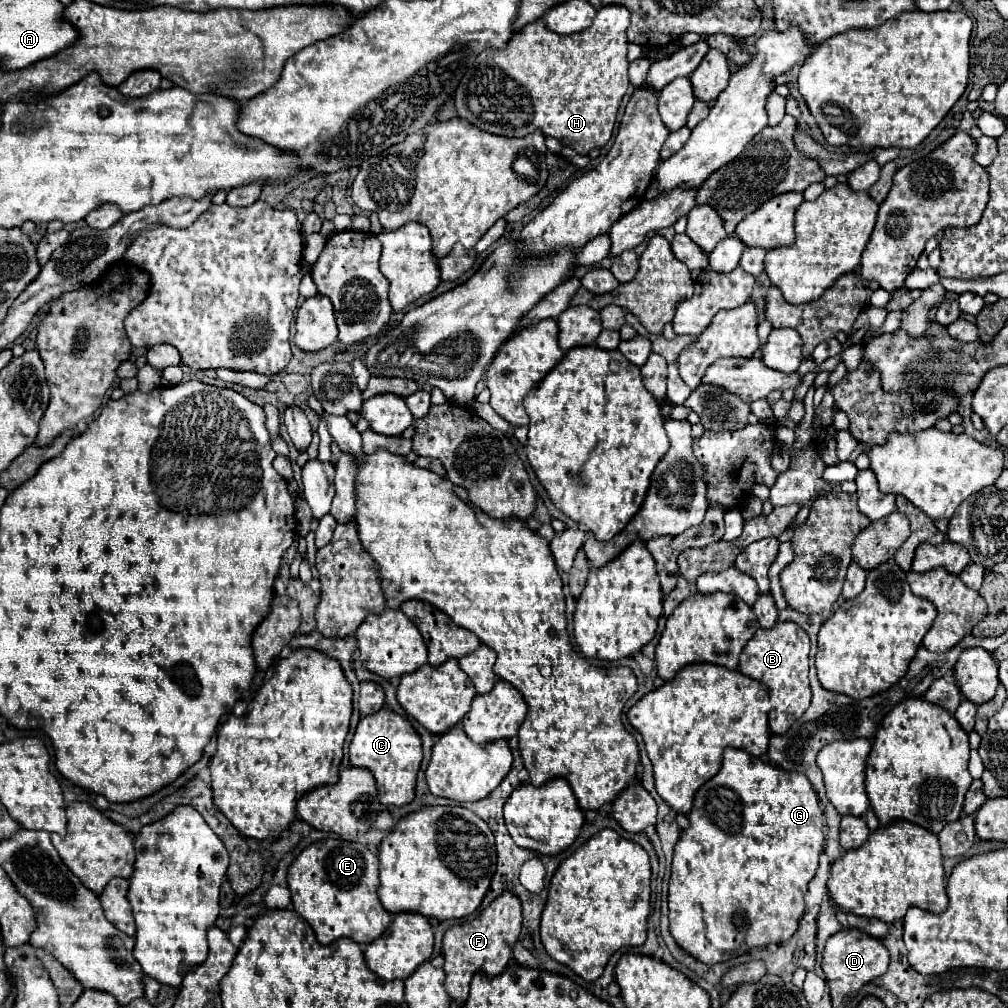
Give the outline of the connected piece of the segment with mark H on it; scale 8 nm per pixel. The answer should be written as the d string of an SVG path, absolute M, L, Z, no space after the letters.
M608 5L598 9L588 29L574 35L556 35L546 31L542 19L522 27L522 31L512 35L504 49L482 51L474 65L466 71L454 93L454 107L458 117L488 133L506 137L526 137L528 133L540 129L546 137L554 137L566 147L570 145L580 155L588 155L592 149L602 149L612 137L616 113L630 83L626 59L628 25L628 9L624 5Z

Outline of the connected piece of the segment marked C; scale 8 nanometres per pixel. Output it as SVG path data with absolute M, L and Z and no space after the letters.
M382 707L378 713L360 719L350 743L350 763L354 767L366 767L374 775L378 787L378 801L382 805L400 807L414 799L414 785L420 761L422 761L420 735L402 715L390 711L388 707Z

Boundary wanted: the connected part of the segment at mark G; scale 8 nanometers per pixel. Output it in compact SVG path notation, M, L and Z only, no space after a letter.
M726 747L720 771L708 779L694 797L692 811L688 813L688 829L682 831L676 847L674 847L674 861L672 861L672 877L668 889L668 909L670 909L670 933L674 935L676 943L690 955L694 955L702 963L720 963L732 957L742 955L750 947L764 947L766 943L782 943L788 941L794 931L798 929L798 921L804 915L804 895L808 891L808 883L818 869L818 857L824 849L824 829L822 829L822 809L806 775L798 775L794 771L782 771L762 759L746 753L744 749Z

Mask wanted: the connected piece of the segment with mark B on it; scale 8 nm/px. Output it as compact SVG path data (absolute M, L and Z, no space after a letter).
M778 621L772 629L758 629L754 637L746 643L738 671L752 679L762 681L768 687L770 711L768 724L770 733L782 735L790 729L794 721L798 721L810 705L810 683L808 683L808 651L810 639L806 631L802 631L796 623Z

